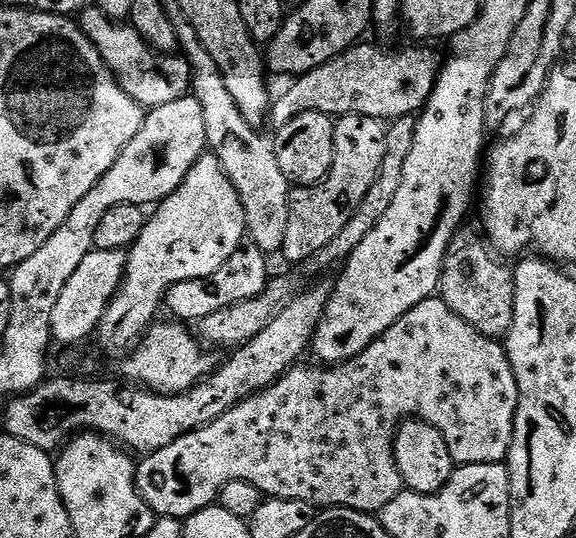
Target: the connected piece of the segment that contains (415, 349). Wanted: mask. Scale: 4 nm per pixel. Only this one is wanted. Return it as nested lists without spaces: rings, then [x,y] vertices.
[[[434,295],[428,297],[423,303],[419,303],[415,307],[411,307],[411,311],[407,311],[407,315],[403,315],[403,319],[399,319],[391,327],[387,327],[387,331],[383,331],[383,335],[379,335],[379,339],[375,339],[365,348],[362,353],[355,355],[350,361],[343,361],[339,365],[331,365],[326,367],[321,363],[312,363],[313,365],[305,365],[306,363],[298,363],[293,368],[287,370],[279,380],[271,387],[267,387],[263,392],[255,394],[254,397],[248,397],[243,403],[239,403],[235,407],[231,407],[231,411],[227,411],[223,415],[219,415],[219,419],[215,419],[209,425],[199,427],[195,431],[191,431],[187,435],[183,435],[179,439],[175,439],[175,443],[171,443],[167,447],[163,447],[159,451],[150,453],[140,458],[137,465],[137,490],[139,495],[153,508],[154,514],[157,517],[175,517],[184,519],[195,515],[201,509],[208,509],[210,505],[218,500],[220,491],[223,487],[227,487],[227,483],[235,483],[242,481],[243,483],[252,483],[253,486],[259,487],[259,491],[266,498],[278,497],[279,499],[299,499],[306,501],[311,506],[320,507],[321,509],[354,509],[360,513],[368,513],[370,515],[380,514],[383,507],[387,507],[387,503],[391,503],[391,499],[395,499],[395,495],[399,495],[403,491],[403,482],[399,475],[399,467],[393,458],[393,439],[397,435],[397,430],[402,421],[406,419],[416,419],[419,421],[426,421],[431,423],[431,427],[435,427],[443,435],[443,439],[447,443],[447,447],[451,451],[451,459],[454,466],[460,467],[462,465],[495,465],[504,462],[509,456],[509,448],[513,442],[513,432],[515,431],[515,415],[517,414],[517,404],[519,403],[519,387],[515,383],[515,371],[509,362],[509,354],[505,351],[505,346],[500,340],[483,335],[479,331],[475,331],[475,327],[471,327],[463,319],[459,319],[459,315],[455,315],[455,311],[451,311],[451,307],[447,307],[447,303],[442,301],[440,296]]]

